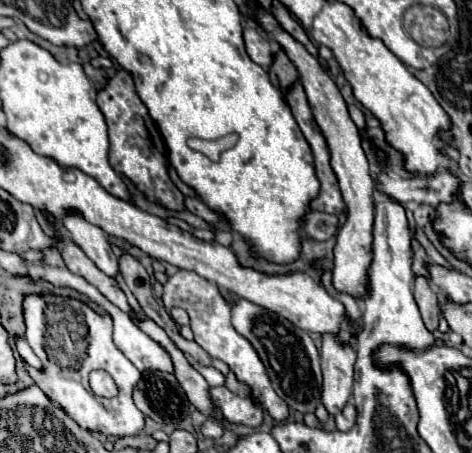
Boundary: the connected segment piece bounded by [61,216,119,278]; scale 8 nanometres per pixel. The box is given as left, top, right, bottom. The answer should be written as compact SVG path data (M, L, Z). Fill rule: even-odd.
M65 216L65 220L61 220L61 226L101 272L105 272L109 278L117 278L117 256L113 254L107 234L101 228L89 224L87 220L81 220L81 216Z

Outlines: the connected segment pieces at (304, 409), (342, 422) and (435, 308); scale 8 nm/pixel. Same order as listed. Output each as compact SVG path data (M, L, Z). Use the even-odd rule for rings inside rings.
M223 290L223 298L231 304L231 322L235 330L251 342L255 352L259 354L273 390L287 402L289 408L299 410L301 414L315 412L317 404L321 402L321 366L319 366L319 352L307 332L289 324L289 320L269 312L229 290Z
M347 402L347 406L335 416L335 424L337 424L337 430L349 430L353 424L355 424L355 418L357 418L357 412L355 412L355 406L351 402Z
M415 278L413 296L415 296L415 302L419 306L425 328L429 332L435 332L439 326L439 300L437 300L437 294L429 288L425 278Z

